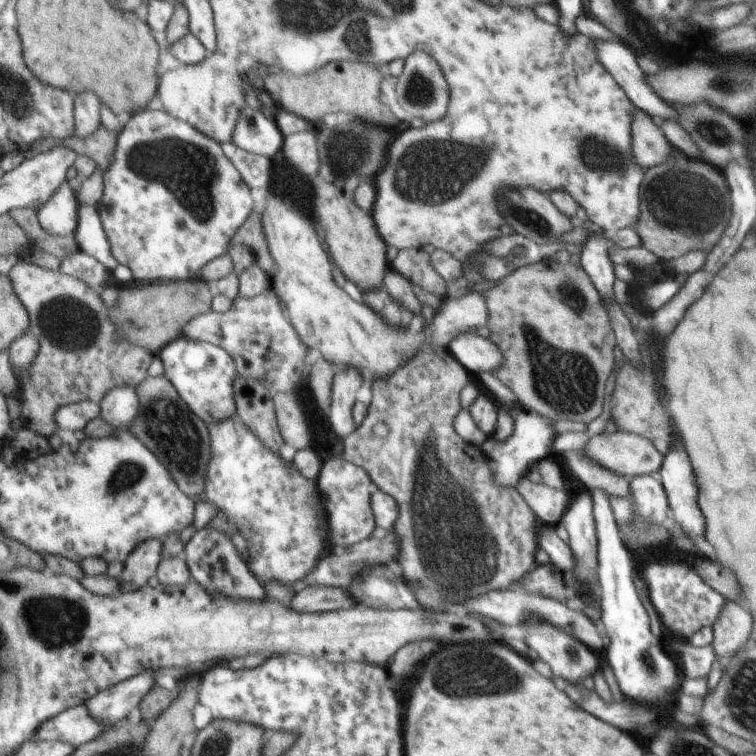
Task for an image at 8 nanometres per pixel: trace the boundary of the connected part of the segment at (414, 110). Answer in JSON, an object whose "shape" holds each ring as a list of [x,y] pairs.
{"shape":[[[415,50],[405,58],[404,69],[397,79],[397,110],[407,121],[413,118],[424,120],[425,124],[444,118],[447,113],[451,90],[438,63],[422,50]]]}

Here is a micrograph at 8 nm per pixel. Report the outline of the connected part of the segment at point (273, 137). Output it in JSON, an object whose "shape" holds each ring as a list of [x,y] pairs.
{"shape":[[[246,106],[231,141],[248,152],[272,158],[282,146],[282,134],[260,110]]]}

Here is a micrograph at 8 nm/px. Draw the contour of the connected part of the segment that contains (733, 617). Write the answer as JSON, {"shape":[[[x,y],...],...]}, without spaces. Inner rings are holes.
{"shape":[[[725,599],[718,622],[713,624],[713,643],[716,656],[723,666],[739,653],[739,648],[748,640],[752,630],[752,616],[742,602]]]}

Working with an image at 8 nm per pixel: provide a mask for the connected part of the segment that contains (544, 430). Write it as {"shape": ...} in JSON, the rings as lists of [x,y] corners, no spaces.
{"shape":[[[516,407],[511,410],[515,420],[515,427],[512,434],[503,443],[495,441],[492,437],[482,445],[491,458],[491,467],[495,472],[495,481],[504,486],[514,487],[520,477],[526,475],[534,462],[546,459],[552,454],[552,446],[557,437],[556,430],[552,427],[551,418],[540,416],[536,412],[526,412],[524,408]]]}

